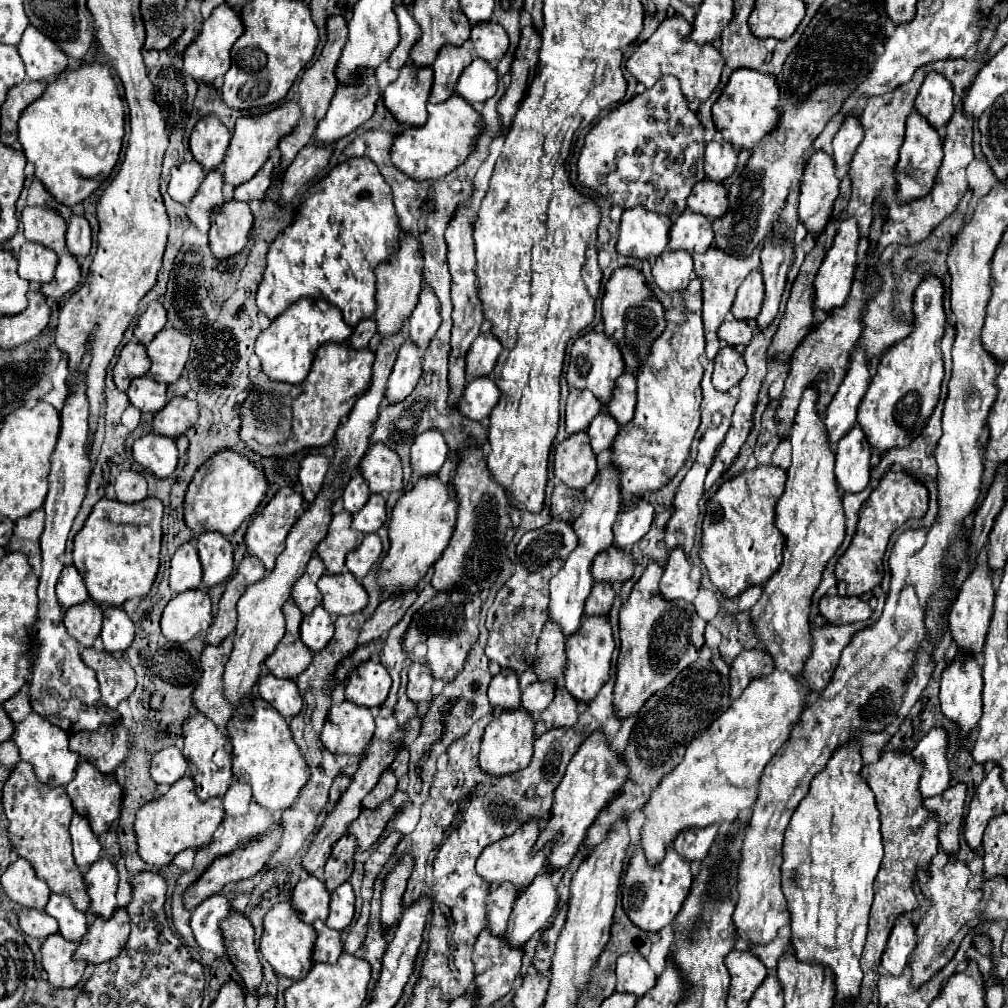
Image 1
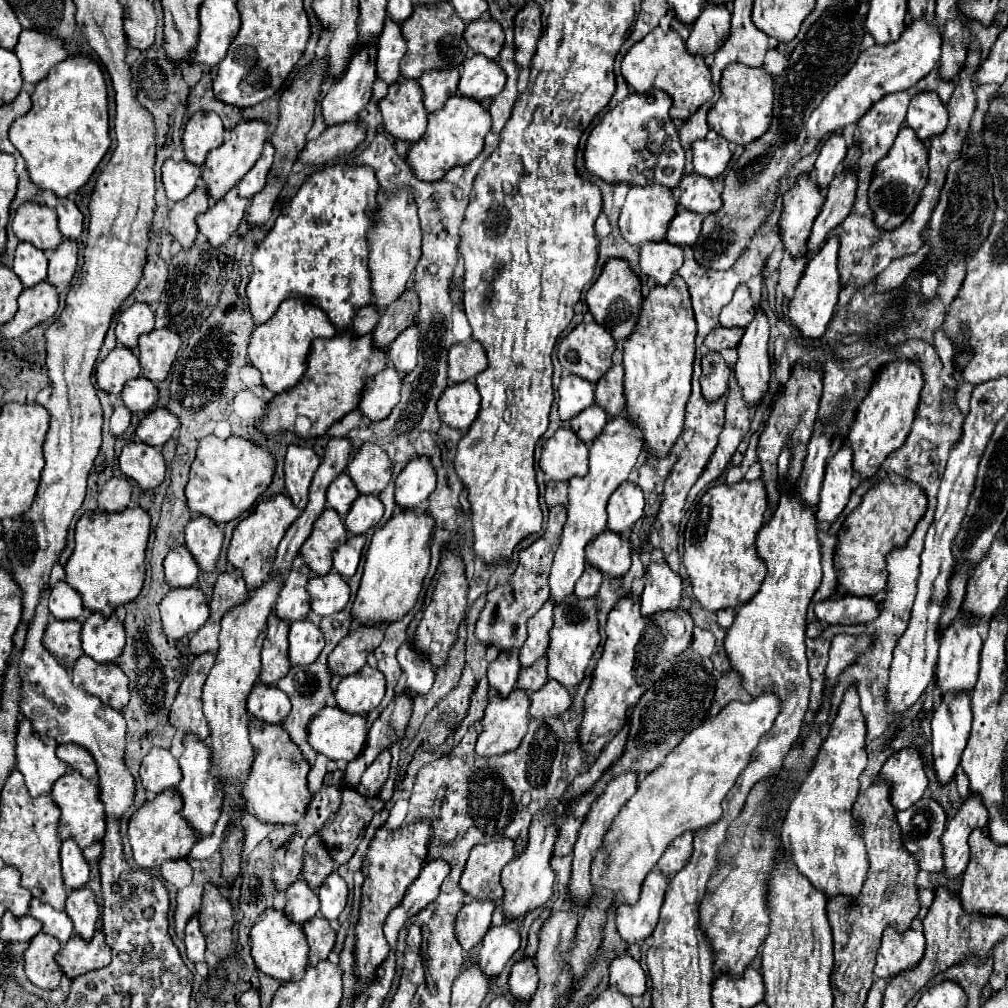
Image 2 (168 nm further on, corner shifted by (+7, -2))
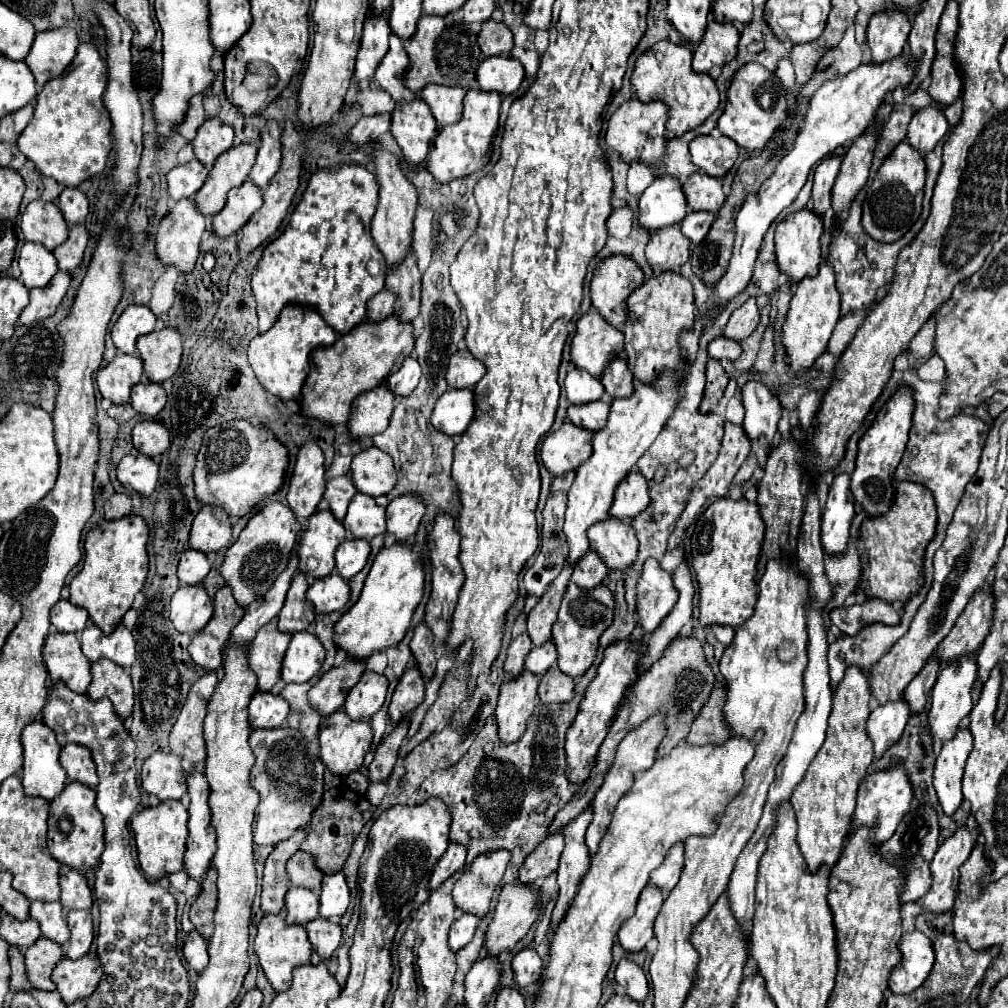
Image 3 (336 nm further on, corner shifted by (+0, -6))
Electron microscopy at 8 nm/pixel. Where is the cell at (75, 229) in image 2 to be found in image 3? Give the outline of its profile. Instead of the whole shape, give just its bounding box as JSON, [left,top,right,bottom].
[19,43,111,223]

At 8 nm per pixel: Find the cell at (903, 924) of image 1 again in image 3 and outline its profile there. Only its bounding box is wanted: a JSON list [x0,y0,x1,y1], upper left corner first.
[889,931,935,993]

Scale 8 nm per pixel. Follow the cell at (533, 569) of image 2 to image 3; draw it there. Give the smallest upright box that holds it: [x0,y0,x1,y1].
[525,491,569,595]

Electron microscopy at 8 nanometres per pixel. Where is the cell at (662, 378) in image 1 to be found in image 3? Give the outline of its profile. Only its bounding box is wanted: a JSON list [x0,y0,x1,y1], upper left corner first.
[623,271,693,383]

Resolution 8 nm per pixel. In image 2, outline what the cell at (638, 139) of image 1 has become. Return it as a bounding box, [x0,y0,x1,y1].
[584,91,686,189]

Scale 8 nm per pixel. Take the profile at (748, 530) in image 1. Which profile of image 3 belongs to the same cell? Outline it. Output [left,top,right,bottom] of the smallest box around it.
[691,497,763,627]

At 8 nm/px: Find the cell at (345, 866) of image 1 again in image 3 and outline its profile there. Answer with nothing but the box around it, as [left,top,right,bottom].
[287,851,323,895]

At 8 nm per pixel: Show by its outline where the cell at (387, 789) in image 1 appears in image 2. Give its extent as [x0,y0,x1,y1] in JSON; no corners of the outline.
[356,751,390,799]

